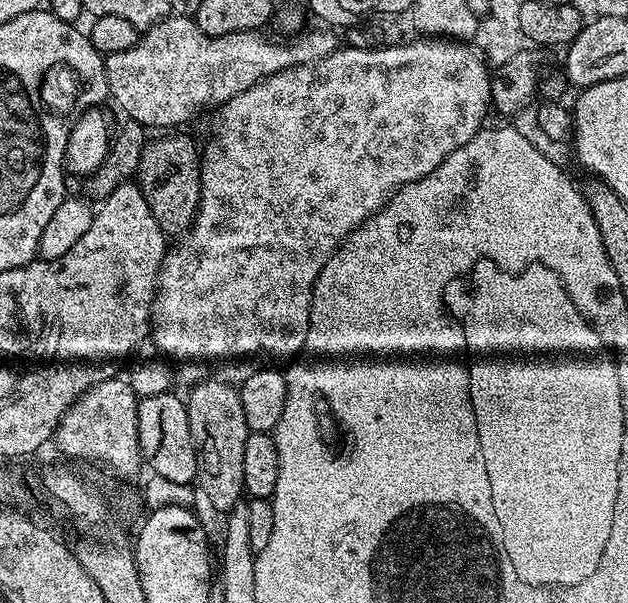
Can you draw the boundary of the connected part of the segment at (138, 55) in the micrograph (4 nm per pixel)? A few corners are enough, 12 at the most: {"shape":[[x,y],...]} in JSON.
{"shape":[[163,17],[105,58],[110,97],[182,127],[265,77],[340,48],[333,28],[273,41]]}

